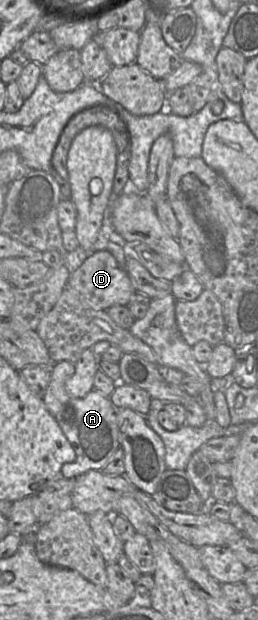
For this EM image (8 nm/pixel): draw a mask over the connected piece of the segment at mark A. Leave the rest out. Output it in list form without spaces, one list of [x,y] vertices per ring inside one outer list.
[[[62,361],[50,367],[51,380],[42,400],[48,411],[58,422],[60,428],[71,443],[76,459],[61,468],[61,476],[75,479],[90,470],[102,471],[111,456],[120,448],[117,410],[109,397],[97,390],[90,391],[83,398],[70,397],[65,389],[66,381],[75,373],[75,364]]]

